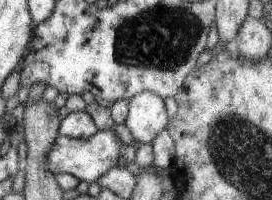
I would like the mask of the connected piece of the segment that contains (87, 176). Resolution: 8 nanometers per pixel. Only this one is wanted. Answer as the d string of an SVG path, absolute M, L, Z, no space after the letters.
M113 128L106 131L97 130L92 136L85 139L56 135L50 150L47 150L45 165L54 175L68 173L75 176L79 181L84 180L91 183L95 182L110 167L115 167L122 162L121 150L122 146L120 146Z

